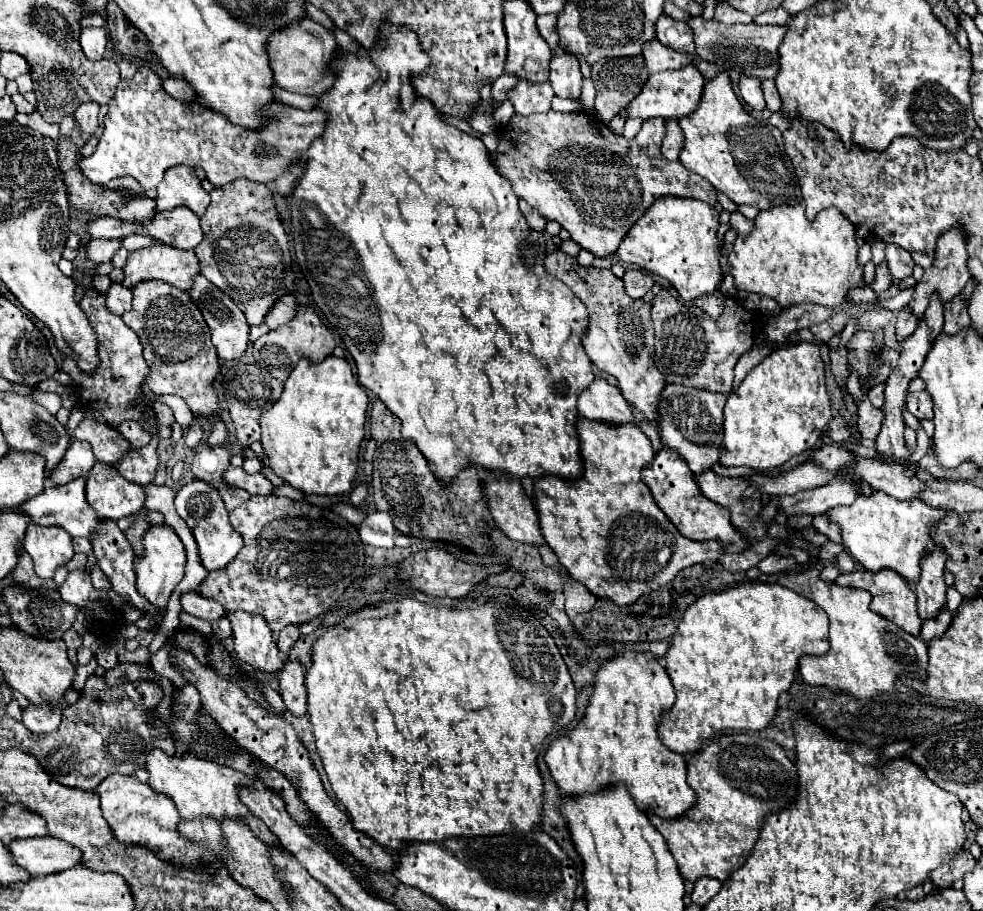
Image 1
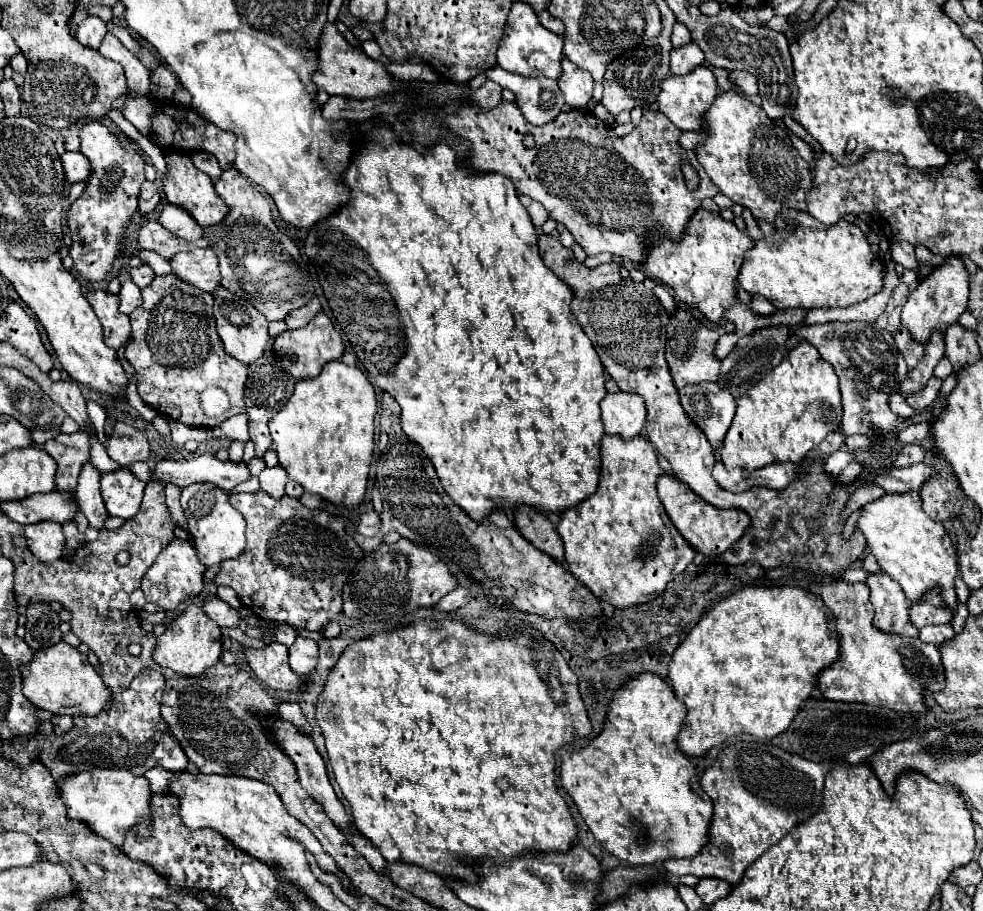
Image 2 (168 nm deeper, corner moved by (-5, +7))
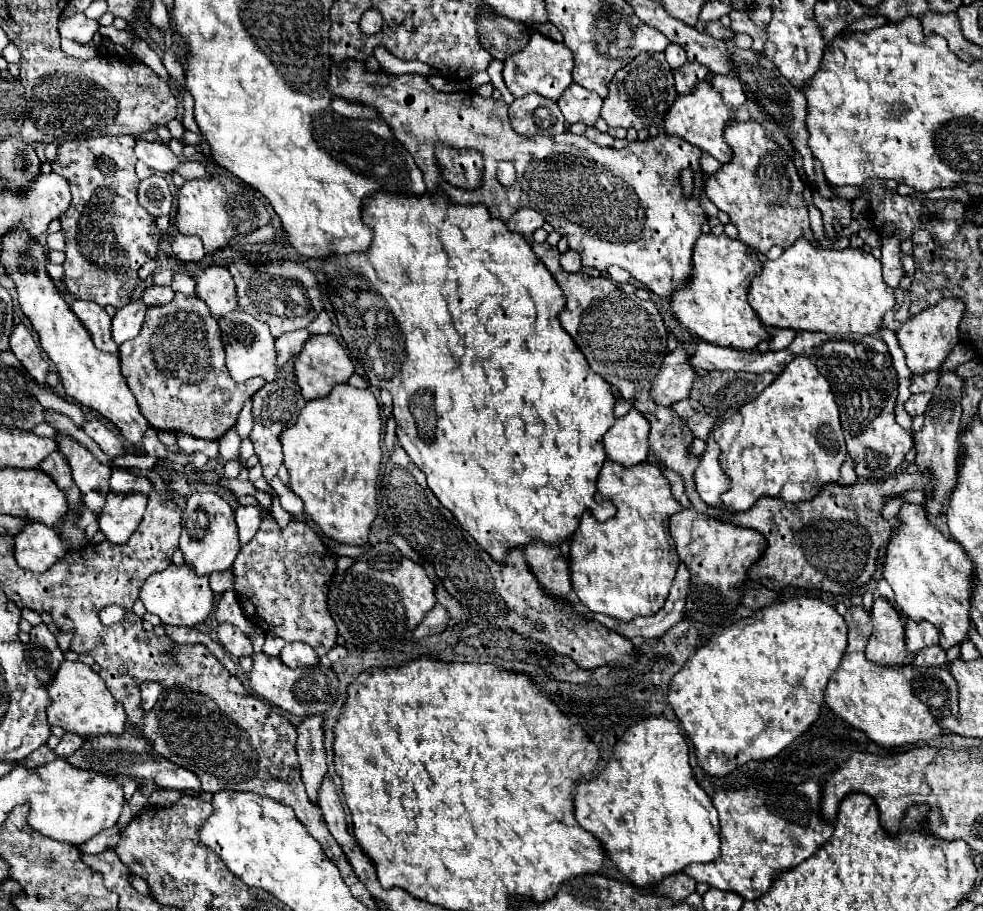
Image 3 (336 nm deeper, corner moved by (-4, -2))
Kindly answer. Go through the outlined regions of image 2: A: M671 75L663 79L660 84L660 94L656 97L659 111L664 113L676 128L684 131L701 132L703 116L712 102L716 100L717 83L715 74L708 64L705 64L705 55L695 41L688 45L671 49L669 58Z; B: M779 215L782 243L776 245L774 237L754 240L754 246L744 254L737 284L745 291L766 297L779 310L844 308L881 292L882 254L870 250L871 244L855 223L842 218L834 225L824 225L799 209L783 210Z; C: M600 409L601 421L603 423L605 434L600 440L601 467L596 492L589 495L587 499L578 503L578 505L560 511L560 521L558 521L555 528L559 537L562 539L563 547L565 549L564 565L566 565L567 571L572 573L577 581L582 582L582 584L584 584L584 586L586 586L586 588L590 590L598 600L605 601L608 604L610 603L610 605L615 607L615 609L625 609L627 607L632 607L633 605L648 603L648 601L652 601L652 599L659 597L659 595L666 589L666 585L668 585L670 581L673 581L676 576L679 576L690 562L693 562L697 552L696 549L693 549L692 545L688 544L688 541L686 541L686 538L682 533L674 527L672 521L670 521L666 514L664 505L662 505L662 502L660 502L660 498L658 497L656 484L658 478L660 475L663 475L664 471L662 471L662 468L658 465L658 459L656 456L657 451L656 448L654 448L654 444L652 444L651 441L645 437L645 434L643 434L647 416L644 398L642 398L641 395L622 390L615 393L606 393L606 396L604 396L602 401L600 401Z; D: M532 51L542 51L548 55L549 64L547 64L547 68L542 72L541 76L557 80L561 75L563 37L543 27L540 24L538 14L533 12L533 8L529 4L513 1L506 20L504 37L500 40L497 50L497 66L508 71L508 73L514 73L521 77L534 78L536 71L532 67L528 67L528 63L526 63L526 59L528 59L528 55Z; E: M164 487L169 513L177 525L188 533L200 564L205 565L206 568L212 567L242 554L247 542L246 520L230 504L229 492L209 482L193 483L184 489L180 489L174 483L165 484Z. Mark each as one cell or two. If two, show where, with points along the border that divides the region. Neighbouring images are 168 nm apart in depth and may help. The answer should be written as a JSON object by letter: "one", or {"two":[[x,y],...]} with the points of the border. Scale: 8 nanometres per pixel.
{"A":{"two":[[704,64],[698,64],[682,75],[671,74]]},"B":"one","C":{"two":[[605,434],[618,435],[622,439],[630,439],[640,433],[642,434]]},"D":"one","E":{"two":[[182,489],[179,502],[185,515],[192,542]]}}

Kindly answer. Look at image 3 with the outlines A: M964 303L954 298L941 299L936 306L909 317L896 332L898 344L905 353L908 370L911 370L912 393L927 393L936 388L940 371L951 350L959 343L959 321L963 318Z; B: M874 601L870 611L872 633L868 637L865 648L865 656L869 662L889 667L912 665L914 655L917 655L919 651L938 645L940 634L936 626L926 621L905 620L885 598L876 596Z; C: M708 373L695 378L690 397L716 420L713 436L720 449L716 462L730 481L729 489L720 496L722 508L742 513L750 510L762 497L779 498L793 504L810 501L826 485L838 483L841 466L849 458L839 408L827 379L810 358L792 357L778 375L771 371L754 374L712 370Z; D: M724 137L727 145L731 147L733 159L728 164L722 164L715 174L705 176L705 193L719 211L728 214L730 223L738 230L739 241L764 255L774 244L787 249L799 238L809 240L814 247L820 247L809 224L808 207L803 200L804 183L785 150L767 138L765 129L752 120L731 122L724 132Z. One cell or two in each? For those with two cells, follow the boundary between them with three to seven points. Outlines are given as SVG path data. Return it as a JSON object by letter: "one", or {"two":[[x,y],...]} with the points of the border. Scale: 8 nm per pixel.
{"A":{"two":[[939,373],[936,371],[926,371],[920,375],[912,375]]},"B":{"two":[[905,620],[903,623],[905,647],[913,655]]},"C":{"two":[[776,375],[751,401],[743,405],[730,418],[716,425]]},"D":"one"}

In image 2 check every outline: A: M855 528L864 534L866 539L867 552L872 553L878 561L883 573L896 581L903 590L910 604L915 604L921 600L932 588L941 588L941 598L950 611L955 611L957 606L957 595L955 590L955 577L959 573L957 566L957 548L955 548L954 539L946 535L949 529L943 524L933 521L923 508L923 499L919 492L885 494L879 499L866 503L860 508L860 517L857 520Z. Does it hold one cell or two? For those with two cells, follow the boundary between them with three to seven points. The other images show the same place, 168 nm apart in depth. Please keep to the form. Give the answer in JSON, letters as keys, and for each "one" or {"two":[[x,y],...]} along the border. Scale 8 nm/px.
{"A":"one"}

